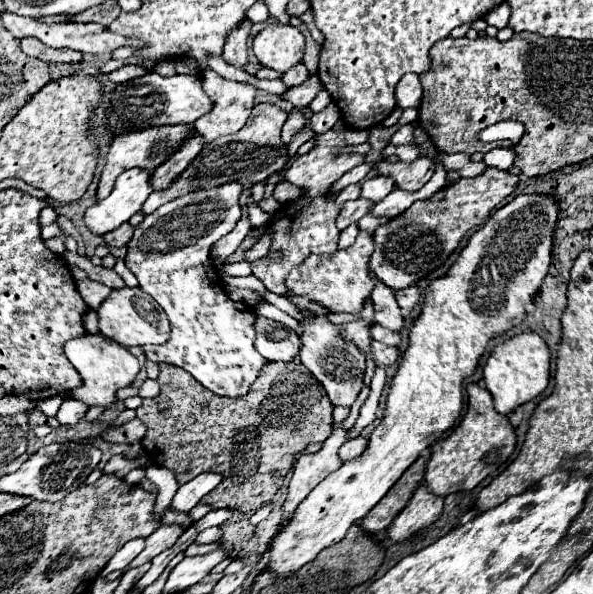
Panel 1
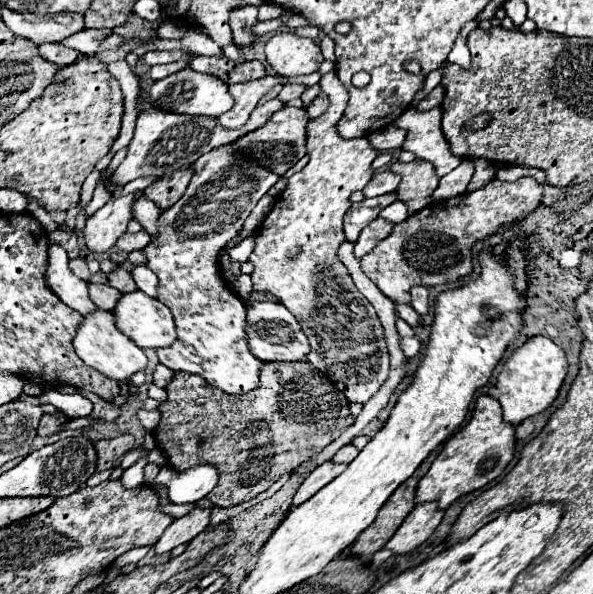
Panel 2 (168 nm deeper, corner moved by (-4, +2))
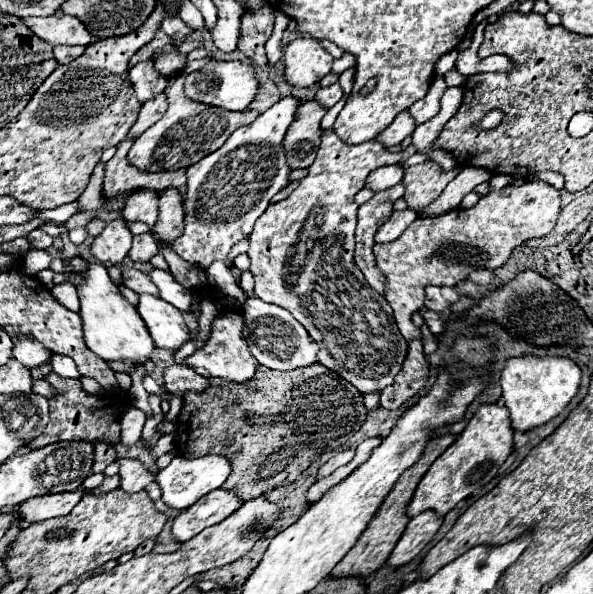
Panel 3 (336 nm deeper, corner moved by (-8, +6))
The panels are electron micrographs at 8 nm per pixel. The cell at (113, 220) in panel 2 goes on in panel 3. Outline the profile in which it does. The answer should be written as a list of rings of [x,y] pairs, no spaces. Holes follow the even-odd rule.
[[[111,221],[107,223],[107,227],[103,229],[103,233],[99,237],[95,237],[93,245],[91,245],[91,253],[107,265],[117,265],[121,263],[129,249],[131,249],[131,233],[127,229],[127,223],[121,221]]]

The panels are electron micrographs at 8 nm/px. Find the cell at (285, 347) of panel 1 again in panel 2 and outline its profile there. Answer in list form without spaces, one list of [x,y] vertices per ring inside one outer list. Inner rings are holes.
[[[249,301],[247,303],[247,327],[249,335],[249,347],[255,357],[261,361],[299,361],[305,359],[309,353],[309,341],[301,331],[299,321],[279,303],[259,303]]]

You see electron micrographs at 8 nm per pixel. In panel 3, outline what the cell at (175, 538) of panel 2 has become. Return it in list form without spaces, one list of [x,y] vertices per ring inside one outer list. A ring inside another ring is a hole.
[[[215,489],[201,497],[195,505],[185,509],[175,521],[173,521],[173,539],[175,541],[189,541],[203,529],[221,523],[225,517],[235,513],[243,505],[241,497],[237,497],[233,491]]]

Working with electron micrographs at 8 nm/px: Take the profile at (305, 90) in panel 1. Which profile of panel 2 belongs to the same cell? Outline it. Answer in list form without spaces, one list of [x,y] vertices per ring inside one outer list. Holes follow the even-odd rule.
[[[269,99],[263,105],[257,105],[255,111],[251,113],[249,121],[245,123],[245,127],[241,129],[223,129],[217,119],[213,117],[189,117],[189,115],[177,115],[177,113],[167,113],[167,111],[159,111],[159,109],[147,109],[145,113],[139,113],[137,123],[135,123],[135,133],[133,139],[127,147],[127,157],[123,159],[123,163],[117,167],[117,171],[113,173],[111,181],[113,185],[125,185],[133,179],[139,177],[163,177],[163,175],[171,175],[173,171],[181,169],[181,167],[189,167],[193,165],[201,155],[209,153],[215,147],[233,143],[237,137],[259,129],[267,117],[271,113],[275,113],[277,109],[281,109],[285,103],[281,99]]]

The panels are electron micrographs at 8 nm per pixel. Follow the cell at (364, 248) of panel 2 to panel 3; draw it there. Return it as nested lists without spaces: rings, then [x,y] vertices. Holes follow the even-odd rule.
[[[403,209],[403,211],[393,211],[393,215],[385,221],[385,225],[377,231],[375,241],[377,243],[389,243],[395,241],[407,227],[409,223],[417,219],[417,213],[413,209]]]

